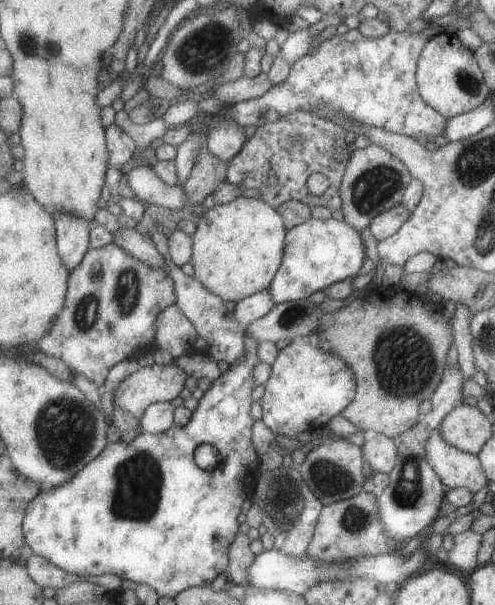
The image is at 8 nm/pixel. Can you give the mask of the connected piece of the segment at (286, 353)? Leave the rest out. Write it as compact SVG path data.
M297 338L279 350L272 363L271 376L260 399L262 420L274 434L290 438L297 438L305 430L317 433L353 401L355 394L353 372L340 357L313 347L308 339Z

